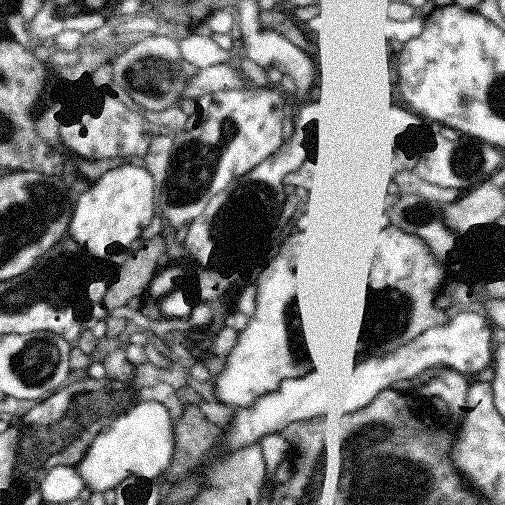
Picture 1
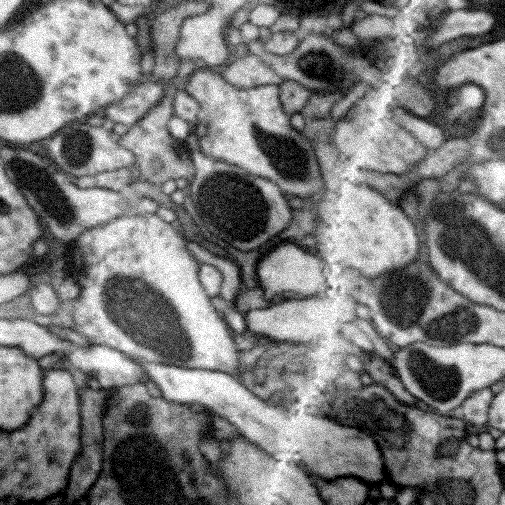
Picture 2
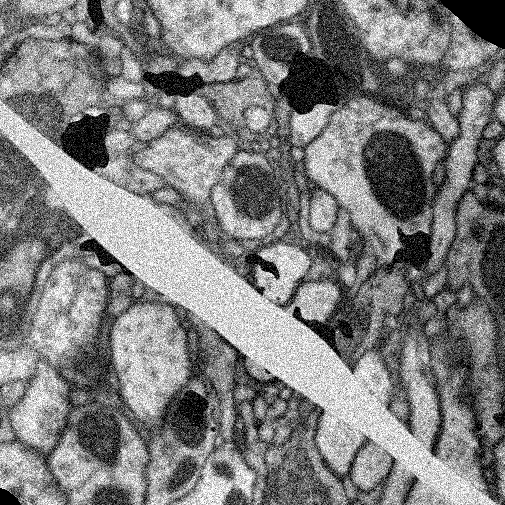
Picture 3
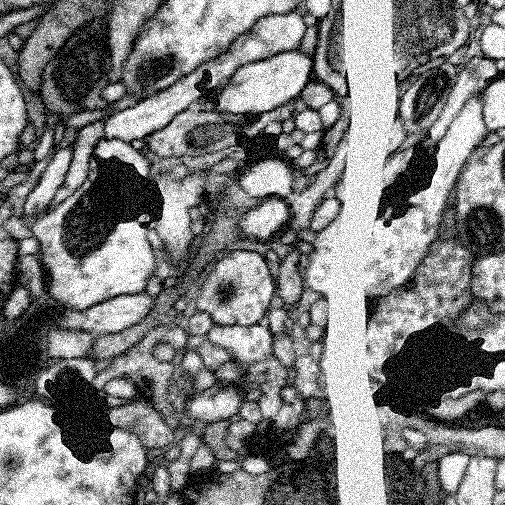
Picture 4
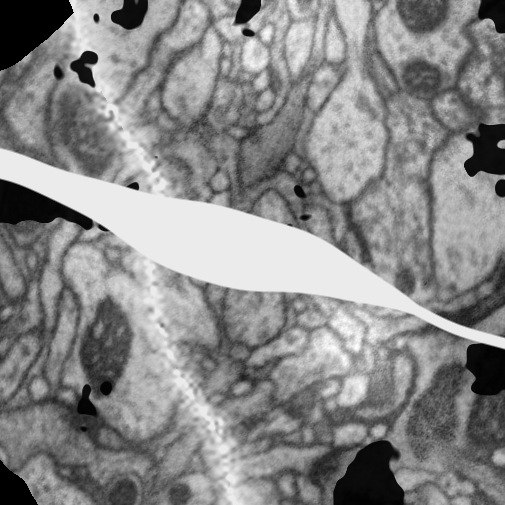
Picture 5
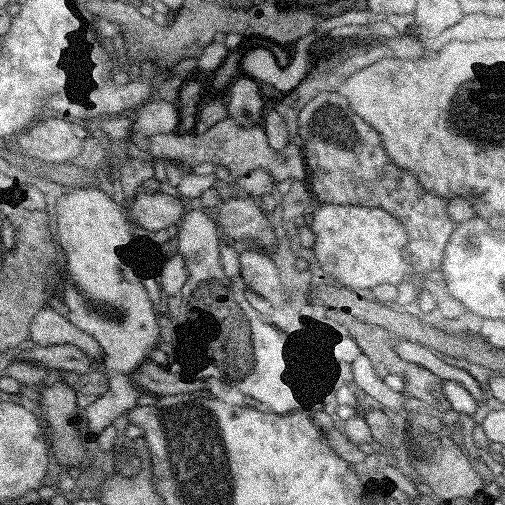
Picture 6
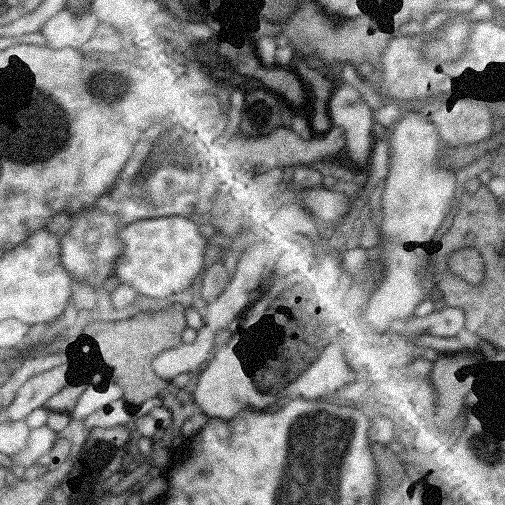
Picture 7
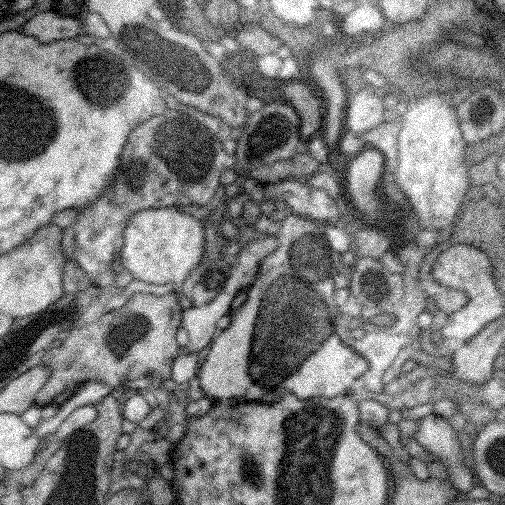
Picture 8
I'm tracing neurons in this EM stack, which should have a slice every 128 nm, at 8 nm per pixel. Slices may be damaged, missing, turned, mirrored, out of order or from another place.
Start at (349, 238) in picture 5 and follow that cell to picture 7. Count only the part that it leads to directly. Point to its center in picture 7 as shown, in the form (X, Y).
(256, 155)

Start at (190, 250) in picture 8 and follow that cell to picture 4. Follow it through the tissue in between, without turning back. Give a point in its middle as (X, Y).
(381, 254)

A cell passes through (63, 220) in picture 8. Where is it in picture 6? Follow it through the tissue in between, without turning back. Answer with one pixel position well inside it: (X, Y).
(458, 211)

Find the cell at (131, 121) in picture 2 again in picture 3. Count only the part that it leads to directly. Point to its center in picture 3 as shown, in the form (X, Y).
(223, 68)

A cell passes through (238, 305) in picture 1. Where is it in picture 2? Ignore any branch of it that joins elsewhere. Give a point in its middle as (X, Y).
(210, 277)

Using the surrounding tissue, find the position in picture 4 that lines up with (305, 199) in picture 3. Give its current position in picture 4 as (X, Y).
(184, 253)

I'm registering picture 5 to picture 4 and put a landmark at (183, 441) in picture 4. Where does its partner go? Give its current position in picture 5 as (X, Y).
(306, 445)

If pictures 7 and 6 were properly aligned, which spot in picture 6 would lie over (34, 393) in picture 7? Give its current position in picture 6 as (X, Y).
(475, 386)

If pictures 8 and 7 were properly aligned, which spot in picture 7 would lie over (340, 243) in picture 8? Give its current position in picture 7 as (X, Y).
(333, 236)

